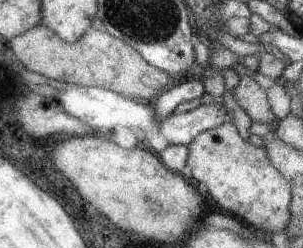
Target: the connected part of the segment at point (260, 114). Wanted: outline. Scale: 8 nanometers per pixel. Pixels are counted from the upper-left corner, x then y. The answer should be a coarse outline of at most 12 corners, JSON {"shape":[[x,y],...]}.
{"shape":[[241,76],[237,103],[253,122],[279,123],[267,90]]}

